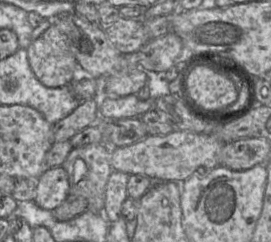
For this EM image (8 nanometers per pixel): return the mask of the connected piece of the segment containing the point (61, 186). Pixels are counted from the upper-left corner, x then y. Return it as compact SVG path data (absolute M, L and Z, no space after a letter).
M62 166L47 169L37 179L37 191L34 202L41 208L53 211L70 194L68 174Z

